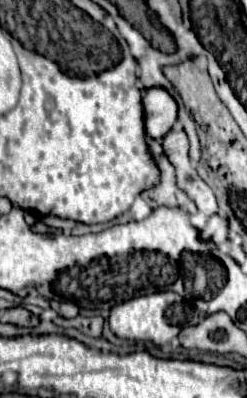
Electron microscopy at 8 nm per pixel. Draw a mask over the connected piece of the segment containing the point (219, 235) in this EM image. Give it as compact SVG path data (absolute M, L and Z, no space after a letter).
M218 214L212 216L212 218L208 220L208 226L202 230L204 238L214 240L216 244L222 244L222 242L226 240L226 232L228 232L228 220L222 218L222 216L218 216Z

